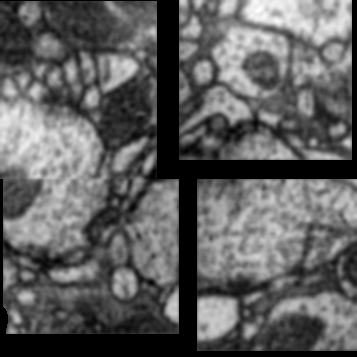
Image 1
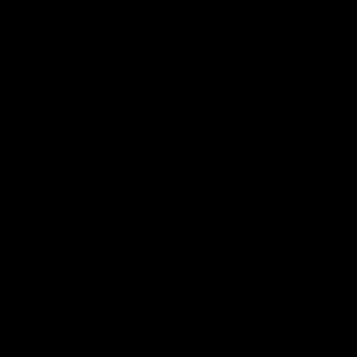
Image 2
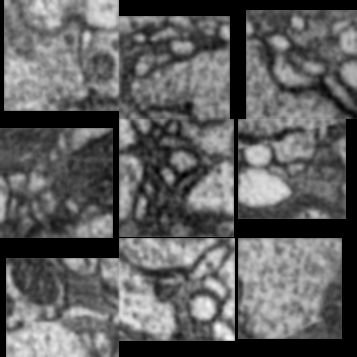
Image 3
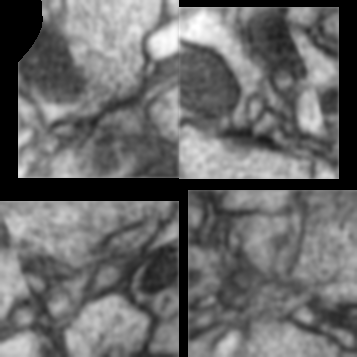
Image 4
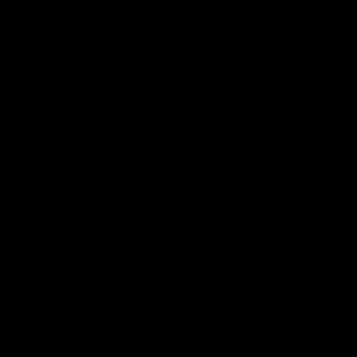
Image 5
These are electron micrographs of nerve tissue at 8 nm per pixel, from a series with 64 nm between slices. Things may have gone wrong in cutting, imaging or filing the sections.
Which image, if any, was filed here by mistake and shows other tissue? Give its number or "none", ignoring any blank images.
none

